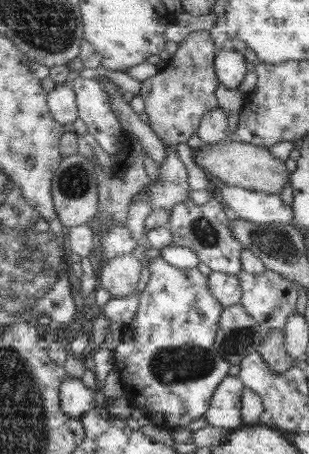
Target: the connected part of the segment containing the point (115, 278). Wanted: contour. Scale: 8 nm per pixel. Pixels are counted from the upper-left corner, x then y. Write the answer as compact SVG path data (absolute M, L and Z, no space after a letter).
M131 252L113 257L100 266L99 285L113 298L125 297L134 293L141 267Z

